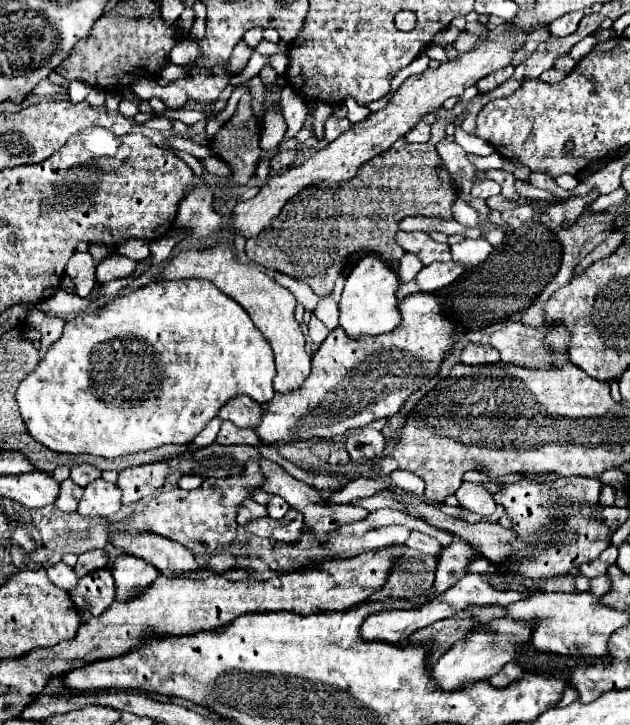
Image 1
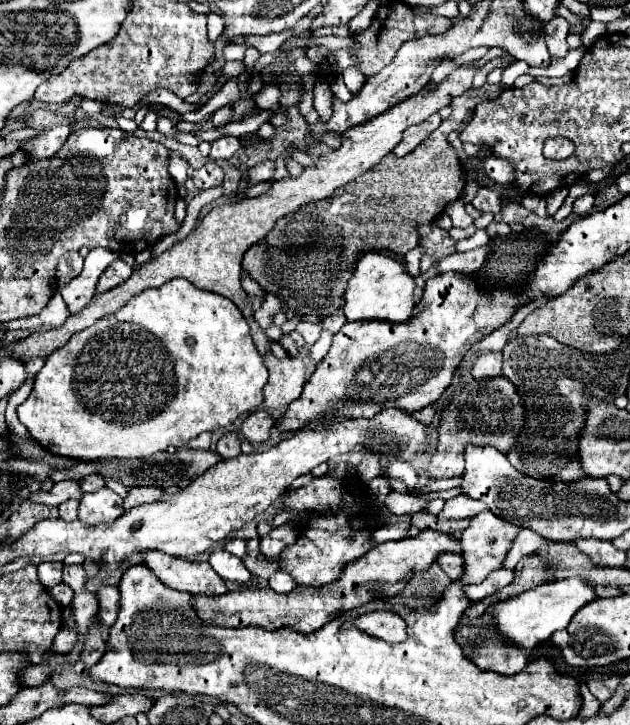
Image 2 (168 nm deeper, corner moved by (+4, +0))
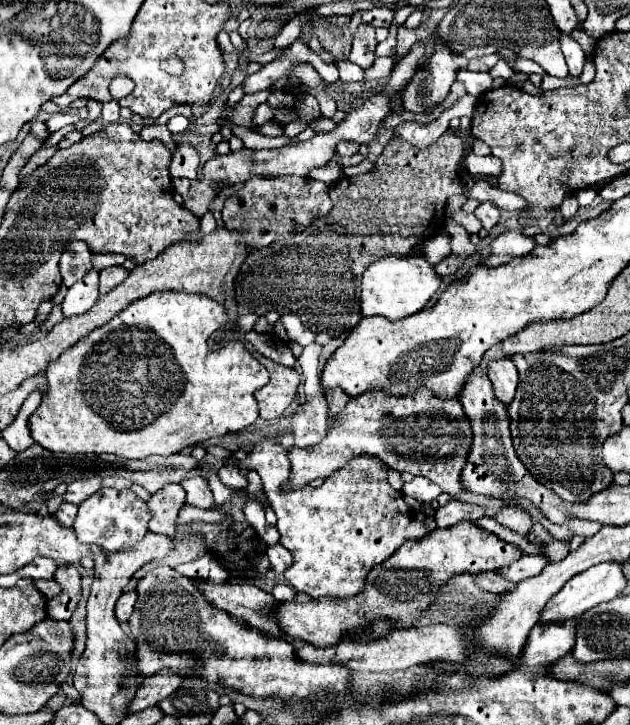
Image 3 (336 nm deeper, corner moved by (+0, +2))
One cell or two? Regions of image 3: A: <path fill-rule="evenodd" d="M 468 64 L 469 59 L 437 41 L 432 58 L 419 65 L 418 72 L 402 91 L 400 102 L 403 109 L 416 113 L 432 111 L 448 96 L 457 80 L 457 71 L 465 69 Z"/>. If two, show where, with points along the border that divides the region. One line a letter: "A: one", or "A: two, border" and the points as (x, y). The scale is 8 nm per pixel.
A: one

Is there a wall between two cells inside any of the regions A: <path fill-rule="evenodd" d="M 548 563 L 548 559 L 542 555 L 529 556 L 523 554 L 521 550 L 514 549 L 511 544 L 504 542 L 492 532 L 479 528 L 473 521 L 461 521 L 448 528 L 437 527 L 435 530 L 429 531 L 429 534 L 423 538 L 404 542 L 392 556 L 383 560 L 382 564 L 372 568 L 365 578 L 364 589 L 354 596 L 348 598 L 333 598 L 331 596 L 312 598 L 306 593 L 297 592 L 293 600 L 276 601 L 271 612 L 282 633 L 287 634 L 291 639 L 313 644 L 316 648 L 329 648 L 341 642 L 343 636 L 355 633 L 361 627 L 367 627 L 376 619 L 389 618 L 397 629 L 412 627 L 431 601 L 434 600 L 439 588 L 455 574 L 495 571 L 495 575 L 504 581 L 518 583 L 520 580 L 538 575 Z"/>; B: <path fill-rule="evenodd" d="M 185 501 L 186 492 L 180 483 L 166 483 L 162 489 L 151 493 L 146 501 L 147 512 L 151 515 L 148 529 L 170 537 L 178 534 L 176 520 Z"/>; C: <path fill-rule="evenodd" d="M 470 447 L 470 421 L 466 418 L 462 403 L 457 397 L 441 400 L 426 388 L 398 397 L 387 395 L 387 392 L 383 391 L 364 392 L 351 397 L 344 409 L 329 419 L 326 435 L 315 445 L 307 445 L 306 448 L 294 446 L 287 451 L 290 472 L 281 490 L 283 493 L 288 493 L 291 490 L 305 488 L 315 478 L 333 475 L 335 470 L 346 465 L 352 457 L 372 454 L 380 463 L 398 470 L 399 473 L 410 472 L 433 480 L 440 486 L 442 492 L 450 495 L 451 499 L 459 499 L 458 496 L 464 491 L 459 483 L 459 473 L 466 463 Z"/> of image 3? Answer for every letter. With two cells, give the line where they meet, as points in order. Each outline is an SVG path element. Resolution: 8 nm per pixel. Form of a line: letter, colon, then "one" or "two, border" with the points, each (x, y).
A: two, border (522, 552), (520, 556), (509, 564), (494, 570)
B: one
C: one

